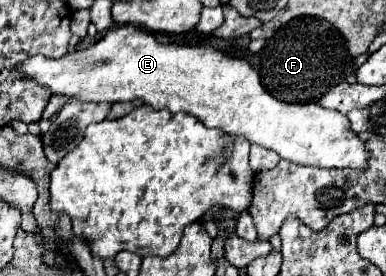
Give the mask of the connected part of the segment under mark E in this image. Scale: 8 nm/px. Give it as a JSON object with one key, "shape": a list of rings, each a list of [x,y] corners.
{"shape":[[[112,26],[106,34],[92,44],[90,48],[68,52],[58,60],[50,60],[46,56],[32,56],[24,60],[16,70],[42,86],[46,86],[52,94],[66,96],[70,100],[84,102],[128,102],[140,98],[144,104],[154,110],[168,108],[172,114],[186,112],[204,122],[206,128],[220,128],[232,136],[244,136],[250,144],[260,144],[278,152],[284,160],[302,164],[302,166],[320,166],[320,168],[368,168],[367,160],[370,153],[365,149],[364,142],[352,134],[350,122],[346,116],[336,110],[322,108],[318,102],[306,104],[288,104],[276,100],[268,94],[262,84],[258,72],[244,60],[228,56],[212,46],[178,46],[178,44],[160,44],[152,32],[134,26]]]}

